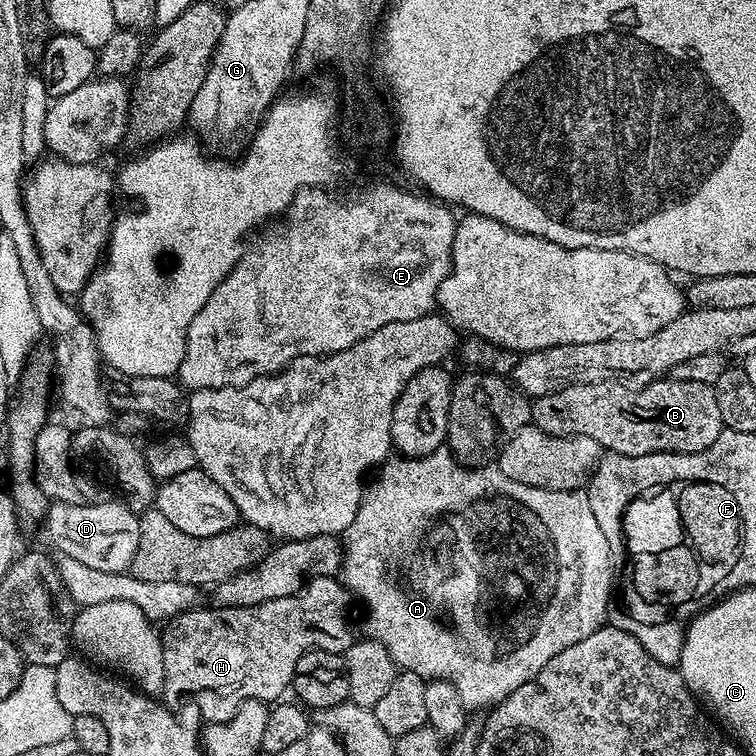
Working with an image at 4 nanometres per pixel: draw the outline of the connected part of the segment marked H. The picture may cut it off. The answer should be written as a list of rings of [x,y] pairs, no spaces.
[[[319,576],[314,578],[302,591],[296,596],[290,598],[274,598],[268,602],[242,606],[234,608],[231,606],[215,606],[216,608],[203,608],[197,606],[189,611],[182,613],[180,616],[174,617],[173,620],[167,621],[166,627],[162,632],[162,658],[164,659],[164,690],[162,693],[163,703],[167,704],[173,710],[180,710],[183,704],[193,704],[200,711],[201,721],[210,724],[224,724],[228,721],[235,711],[238,710],[242,702],[247,699],[258,699],[265,702],[276,702],[281,699],[280,696],[285,691],[289,691],[290,685],[294,677],[296,677],[296,667],[305,652],[313,652],[316,648],[321,648],[327,652],[343,653],[354,643],[354,635],[352,636],[352,624],[348,621],[348,600],[350,601],[350,593],[343,583],[336,576]]]

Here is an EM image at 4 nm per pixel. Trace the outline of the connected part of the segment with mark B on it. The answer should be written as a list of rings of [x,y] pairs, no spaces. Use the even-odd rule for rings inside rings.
[[[656,378],[645,388],[627,388],[620,380],[568,384],[532,400],[532,424],[551,436],[594,438],[601,449],[641,456],[655,452],[701,452],[725,427],[713,385]]]

